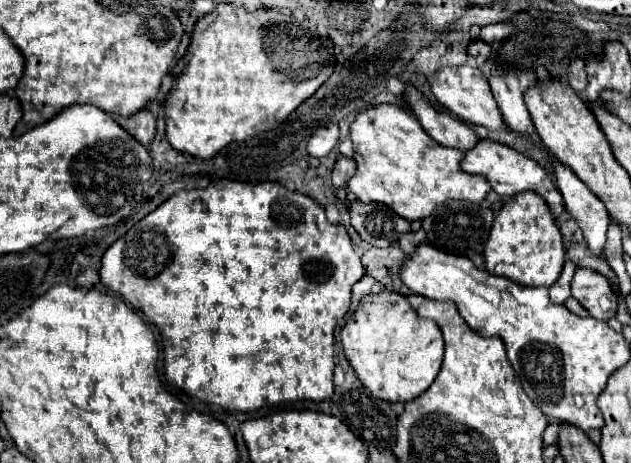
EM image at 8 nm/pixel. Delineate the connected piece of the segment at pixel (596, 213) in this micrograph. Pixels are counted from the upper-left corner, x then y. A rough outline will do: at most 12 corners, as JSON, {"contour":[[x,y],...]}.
{"contour":[[548,155],[548,163],[592,253],[604,251],[604,203]]}

